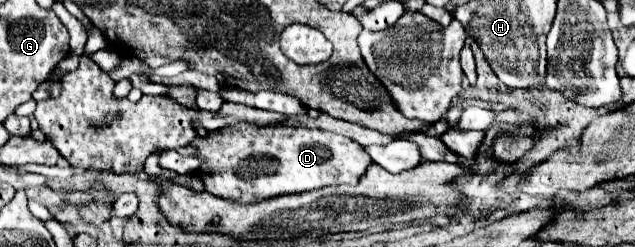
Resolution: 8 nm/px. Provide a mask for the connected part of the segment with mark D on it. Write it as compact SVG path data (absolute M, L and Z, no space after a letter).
M237 123L233 127L217 129L209 133L209 137L199 137L193 145L199 149L197 157L207 159L197 171L205 183L205 191L245 205L327 185L357 185L367 167L373 165L369 153L357 141L305 127L259 127L253 123Z

